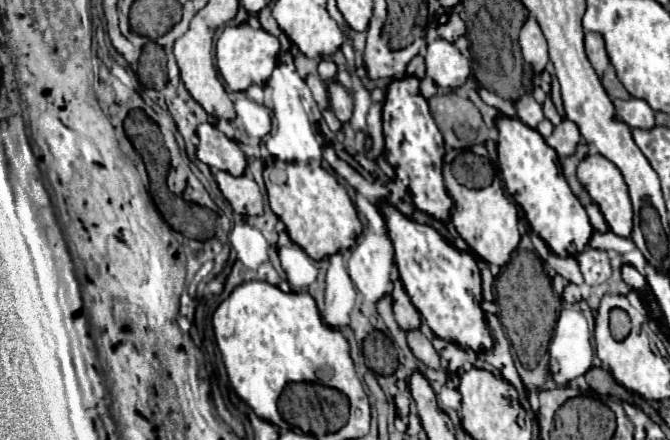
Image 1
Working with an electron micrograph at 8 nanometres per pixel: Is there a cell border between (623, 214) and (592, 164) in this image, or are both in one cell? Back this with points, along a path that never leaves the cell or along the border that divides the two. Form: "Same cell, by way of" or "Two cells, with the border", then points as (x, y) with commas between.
Same cell, by way of (597, 193)

